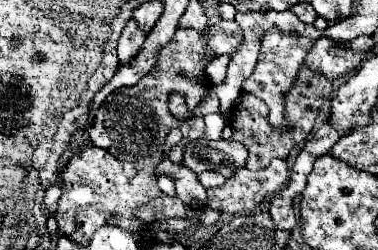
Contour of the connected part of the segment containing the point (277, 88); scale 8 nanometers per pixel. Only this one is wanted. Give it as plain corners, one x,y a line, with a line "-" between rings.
278,29
264,33
260,39
260,53
258,53
256,69
244,81
242,91
260,97
270,107
268,120
276,131
286,131
290,127
290,121
286,119
286,113
284,113
284,95
292,89
296,75
300,71
300,65
304,63
304,57
308,55
310,47
312,47
310,39
300,37
300,35
282,35

